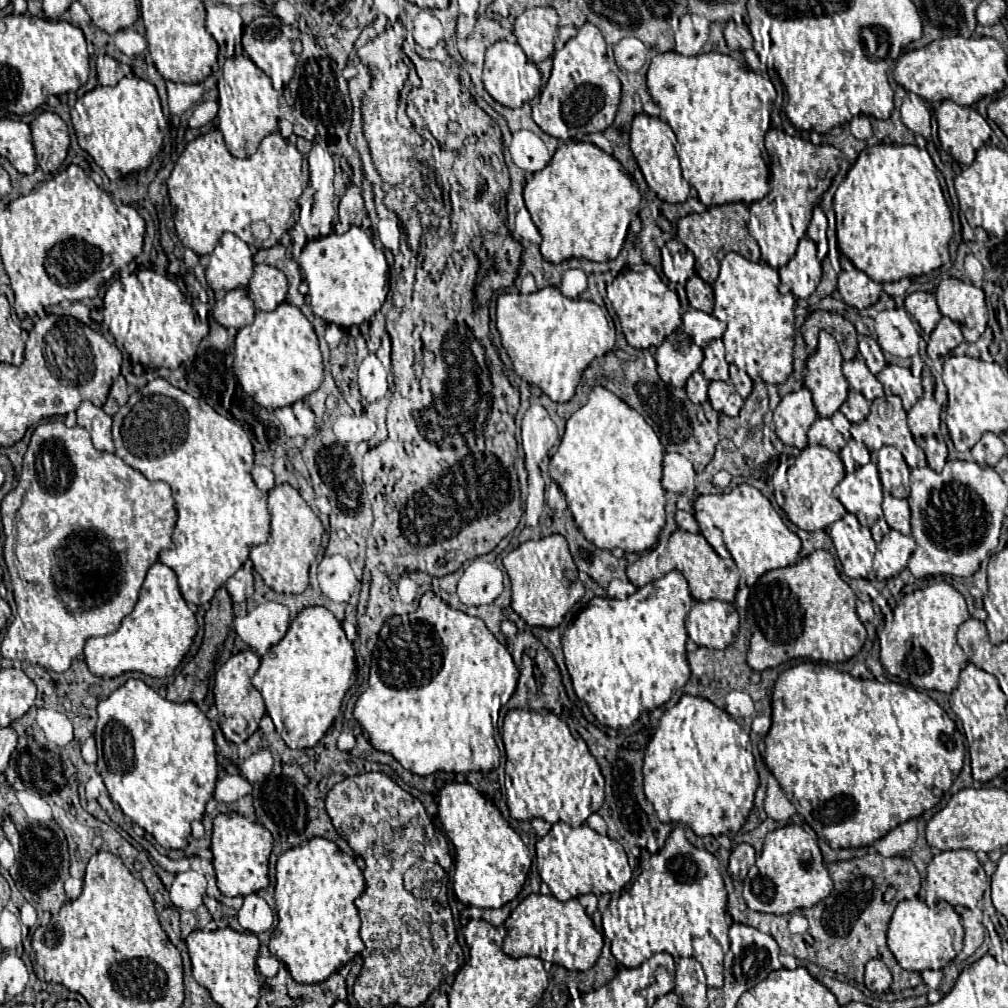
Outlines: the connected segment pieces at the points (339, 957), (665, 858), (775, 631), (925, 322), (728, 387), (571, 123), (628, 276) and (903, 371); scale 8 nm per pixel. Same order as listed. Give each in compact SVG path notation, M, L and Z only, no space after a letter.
M314 837L306 845L288 849L278 857L276 863L276 913L278 913L278 927L272 931L270 939L270 953L282 961L294 981L298 983L322 983L332 973L342 969L348 961L352 961L356 955L364 951L364 943L358 935L360 929L360 917L354 901L364 893L366 883L364 875L358 869L354 857L346 855L344 851L334 845L334 841Z
M676 827L666 839L666 845L650 857L648 865L632 881L632 885L624 889L618 897L614 897L614 903L608 905L608 909L602 914L602 930L604 936L612 941L612 955L624 967L638 967L640 963L644 963L646 959L650 959L654 953L660 951L670 953L674 959L696 957L704 967L708 987L720 987L722 959L730 949L729 925L726 921L727 899L727 890L720 875L718 859L712 853L690 845L688 839L684 837L684 831Z
M814 551L790 567L762 575L750 589L748 619L752 631L748 665L754 671L764 671L796 657L842 663L854 657L866 641L866 629L856 615L856 595L840 577L828 551Z
M912 293L906 297L906 311L920 323L922 331L928 335L942 319L940 309L936 305L936 297L932 293Z
M712 381L708 389L708 401L718 413L724 413L728 417L736 417L742 407L742 397L736 393L732 383L724 381Z
M584 23L576 37L572 37L560 51L554 53L552 75L540 95L538 105L532 107L536 125L560 141L608 129L620 103L618 72L614 52L607 52L600 29L592 23Z
M636 265L624 269L610 285L607 285L607 298L610 299L626 341L636 349L658 347L672 331L682 325L680 301L676 291L668 289L668 285L660 279L652 265Z
M886 365L886 369L882 369L876 377L888 395L898 395L902 399L906 411L910 411L923 394L921 379L914 377L906 367Z

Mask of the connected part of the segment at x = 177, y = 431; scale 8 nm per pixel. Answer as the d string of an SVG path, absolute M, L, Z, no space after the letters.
M158 377L154 381L150 381L146 387L134 391L128 399L128 403L124 407L120 407L120 411L114 415L114 425L112 425L112 435L114 435L114 445L116 445L116 455L126 463L130 465L132 469L140 471L146 479L150 481L166 481L170 487L172 487L172 495L174 495L174 501L176 501L176 509L178 509L178 523L176 523L176 529L174 529L174 547L172 549L164 549L160 551L160 563L168 565L170 569L174 569L174 573L178 575L178 583L180 583L180 591L182 591L182 597L188 601L188 603L194 603L194 605L204 605L208 603L216 589L220 589L242 565L244 561L248 559L250 555L250 547L252 545L260 545L268 539L270 535L270 513L268 513L268 507L266 507L266 493L260 491L256 487L256 483L252 481L252 467L254 467L254 451L252 451L252 443L246 435L246 431L240 427L240 423L235 419L228 419L218 415L204 399L194 399L192 395L184 393L182 389L176 389L172 387L166 379Z

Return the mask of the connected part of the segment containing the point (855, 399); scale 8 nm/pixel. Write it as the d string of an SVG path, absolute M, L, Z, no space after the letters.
M850 391L846 403L840 407L840 411L846 415L846 419L850 423L860 423L868 413L870 413L870 403L866 401L866 397L862 397L860 393Z

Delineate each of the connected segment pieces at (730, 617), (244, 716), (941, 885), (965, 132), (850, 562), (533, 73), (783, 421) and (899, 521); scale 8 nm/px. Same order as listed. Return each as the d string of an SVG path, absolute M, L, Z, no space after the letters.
M696 601L686 617L688 637L702 647L726 649L738 633L738 611L724 601Z
M246 649L246 651L240 651L238 655L232 655L216 671L214 697L216 697L216 707L218 707L218 723L220 723L224 737L232 743L246 741L258 729L258 723L260 723L262 715L266 713L264 699L252 685L252 677L258 671L258 667L260 667L260 657L254 651Z
M970 849L942 851L942 853L936 853L928 865L928 875L926 875L926 883L924 883L924 891L926 891L924 901L928 905L936 905L938 901L948 901L952 907L964 905L964 907L974 909L976 903L982 899L986 885L988 885L986 873L974 851L970 851Z
M954 101L940 103L936 109L936 121L942 149L962 165L970 165L976 151L992 137L990 125L976 109L956 105Z
M846 513L830 527L838 559L842 561L844 575L852 579L868 579L872 573L872 559L876 543L868 527L862 527L852 513Z
M498 41L488 47L486 51L486 63L484 63L484 75L482 75L484 89L490 93L490 97L510 109L518 109L524 103L532 101L540 93L540 71L534 63L528 61L524 51L518 43Z
M806 387L782 397L778 409L774 411L776 435L784 445L804 449L808 445L806 433L810 425L818 419L812 403L812 395Z
M884 493L882 509L890 529L900 531L902 535L910 535L910 507L906 499L896 499L890 493Z

